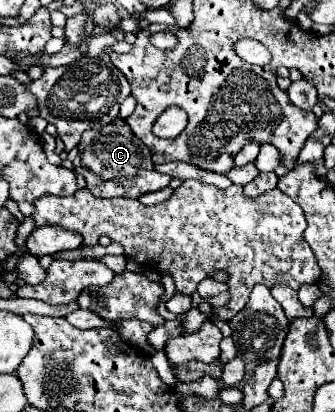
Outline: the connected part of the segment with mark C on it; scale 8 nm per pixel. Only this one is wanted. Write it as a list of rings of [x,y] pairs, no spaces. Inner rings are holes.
[[[117,118],[115,122],[107,124],[105,132],[87,130],[77,148],[79,156],[73,160],[75,172],[79,172],[85,178],[87,190],[99,198],[139,198],[141,194],[161,190],[171,182],[171,176],[159,174],[155,170],[147,146],[143,146],[143,142],[133,134],[133,130],[127,126],[123,118]]]

